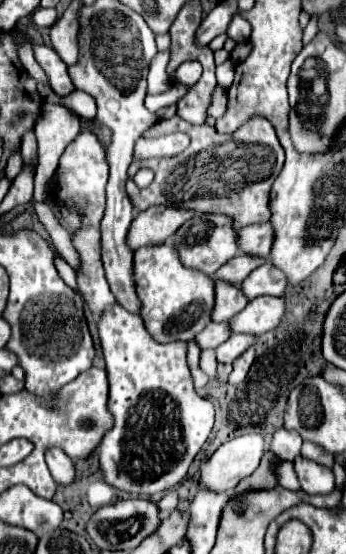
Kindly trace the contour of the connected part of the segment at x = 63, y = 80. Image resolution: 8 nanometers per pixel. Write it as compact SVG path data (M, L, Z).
M34 45L34 57L40 63L40 67L46 71L48 79L50 79L50 87L60 95L66 97L70 95L76 87L72 85L70 77L68 77L68 67L64 65L64 61L56 55L56 51L52 47L46 45Z

